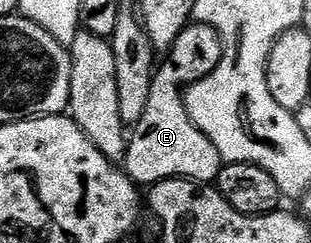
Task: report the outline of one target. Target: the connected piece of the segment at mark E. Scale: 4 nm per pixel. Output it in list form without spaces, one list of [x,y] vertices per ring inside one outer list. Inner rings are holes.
[[[190,24],[185,27],[173,47],[164,55],[165,63],[162,66],[160,63],[156,67],[151,84],[151,96],[147,100],[143,120],[139,120],[132,127],[129,147],[123,163],[125,173],[129,175],[131,181],[137,183],[138,187],[148,188],[168,178],[188,178],[190,182],[202,184],[216,183],[223,163],[215,144],[211,144],[211,140],[207,140],[207,136],[203,136],[203,132],[199,132],[199,128],[191,120],[185,107],[185,89],[195,82],[211,76],[222,56],[221,33],[210,26]]]

